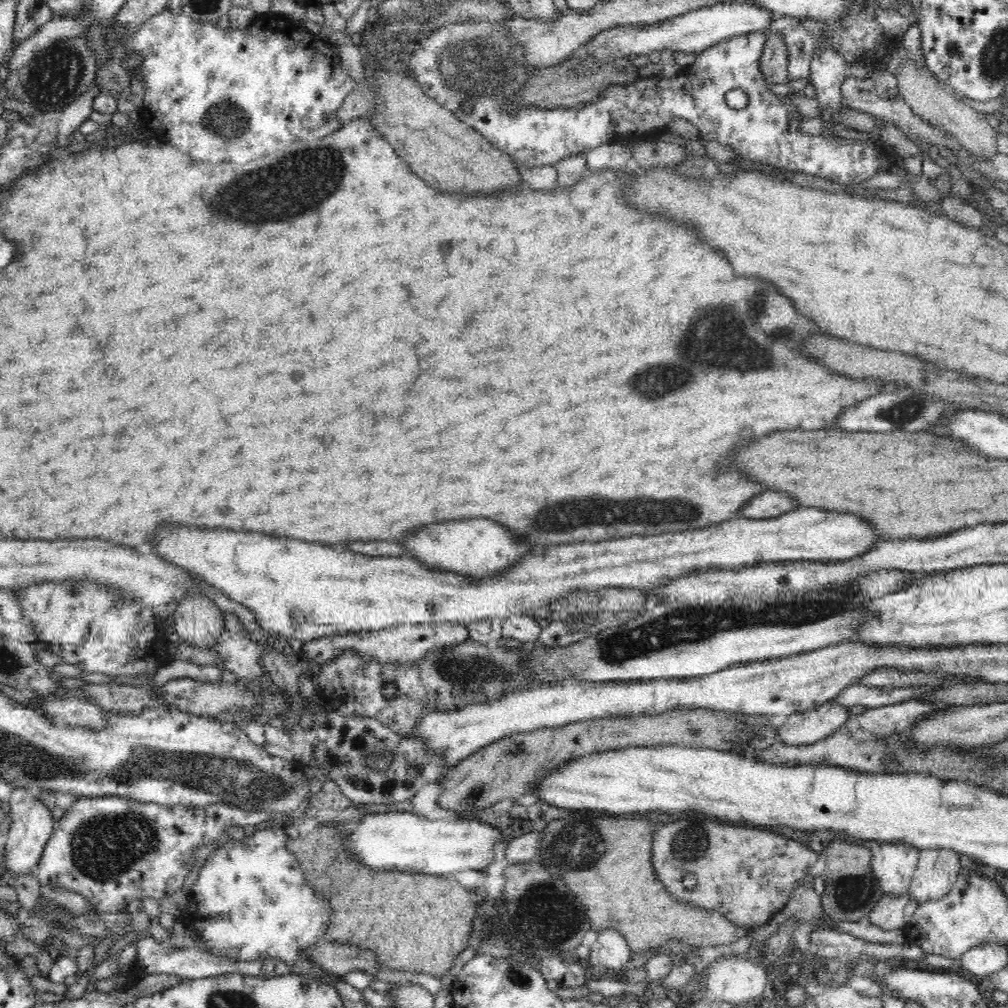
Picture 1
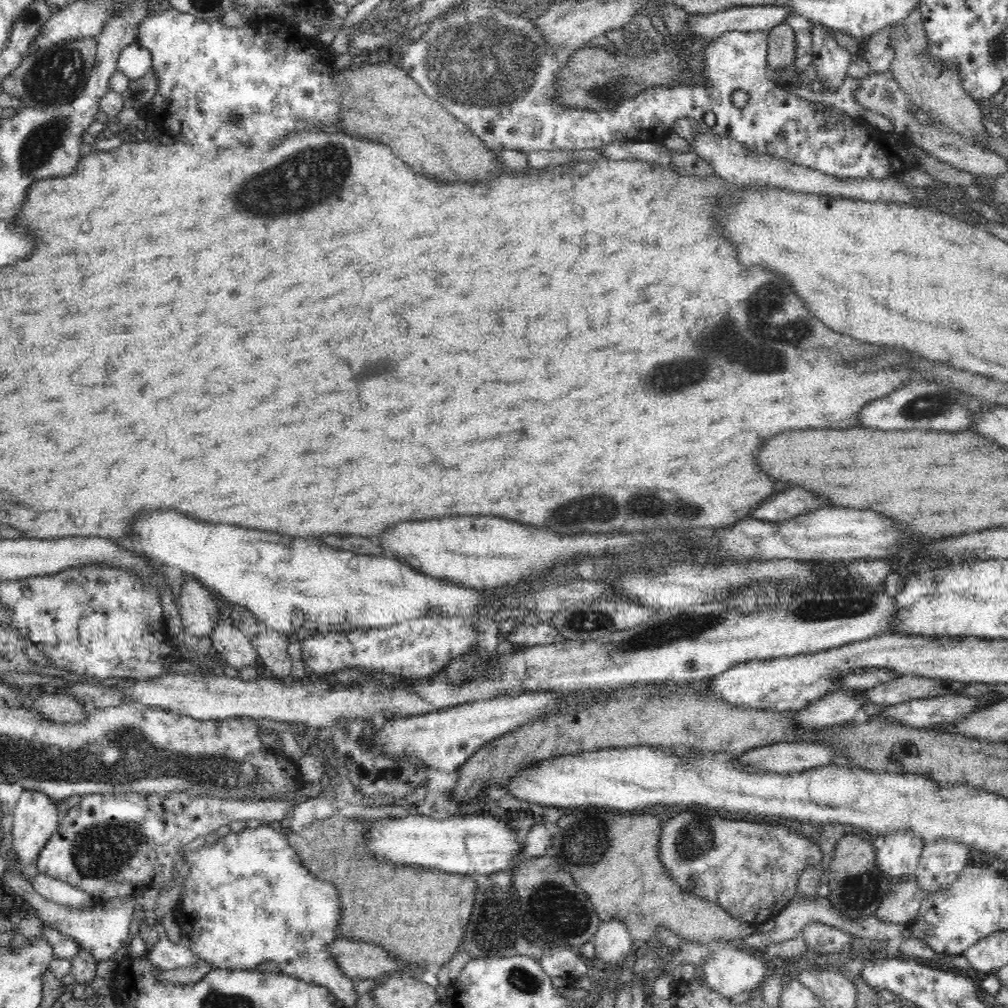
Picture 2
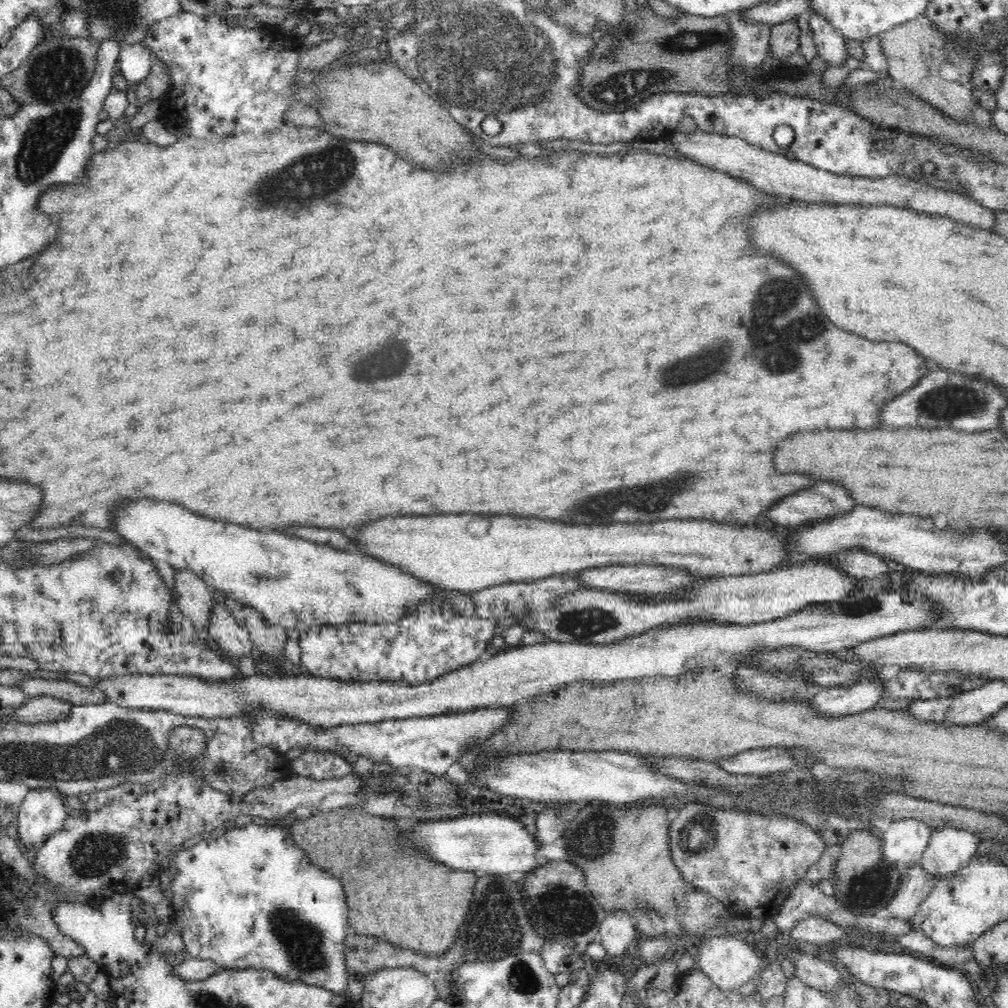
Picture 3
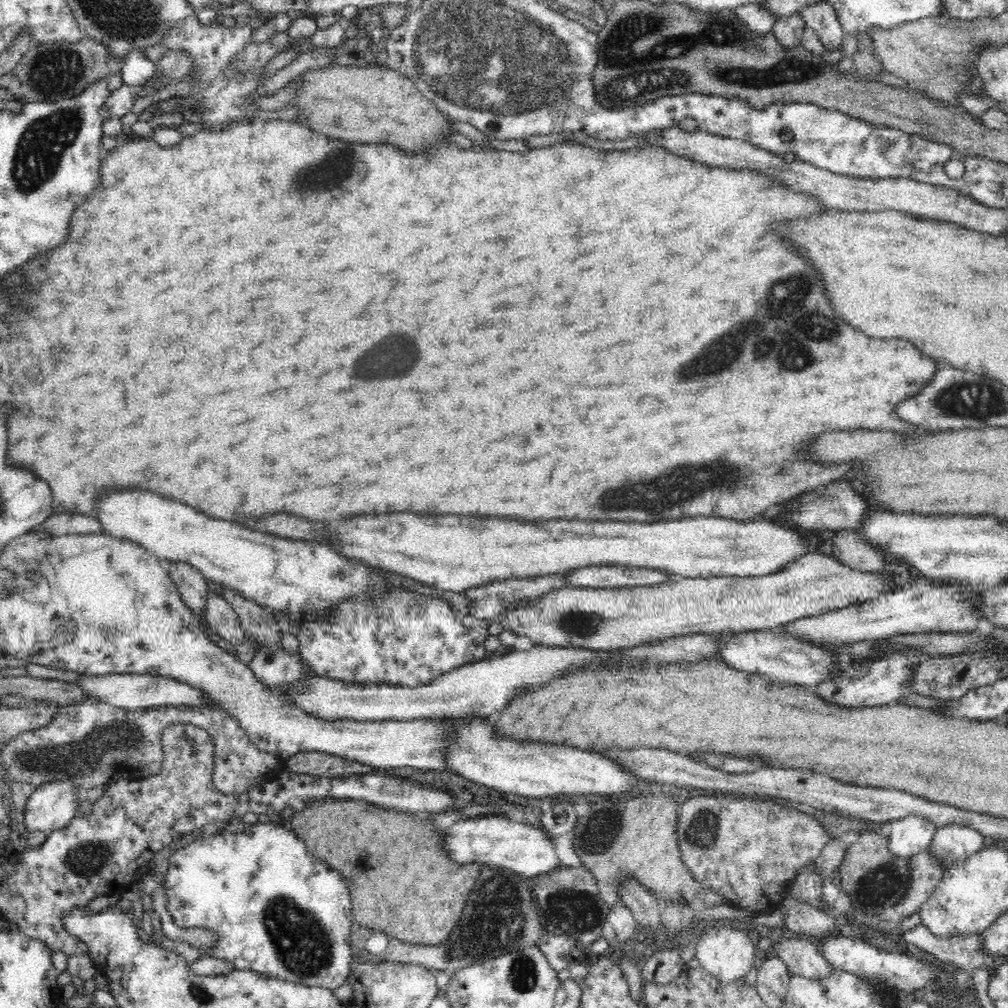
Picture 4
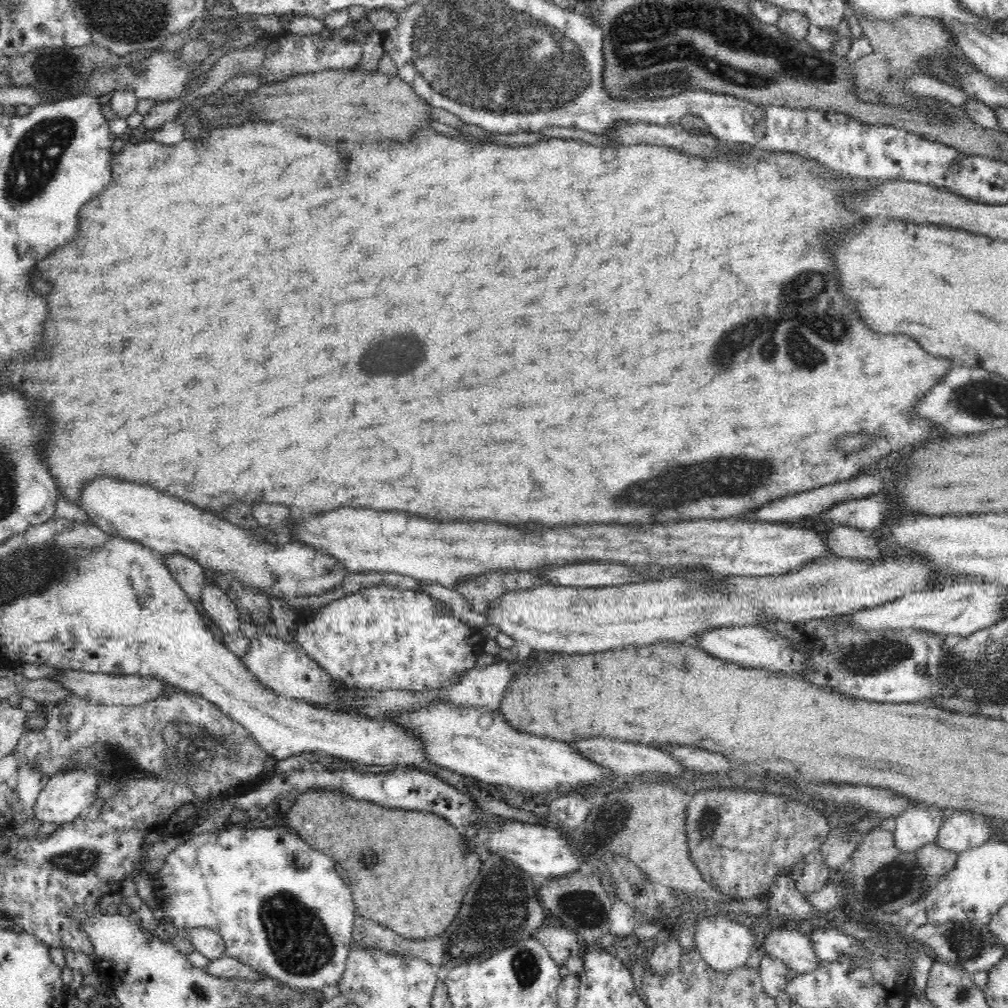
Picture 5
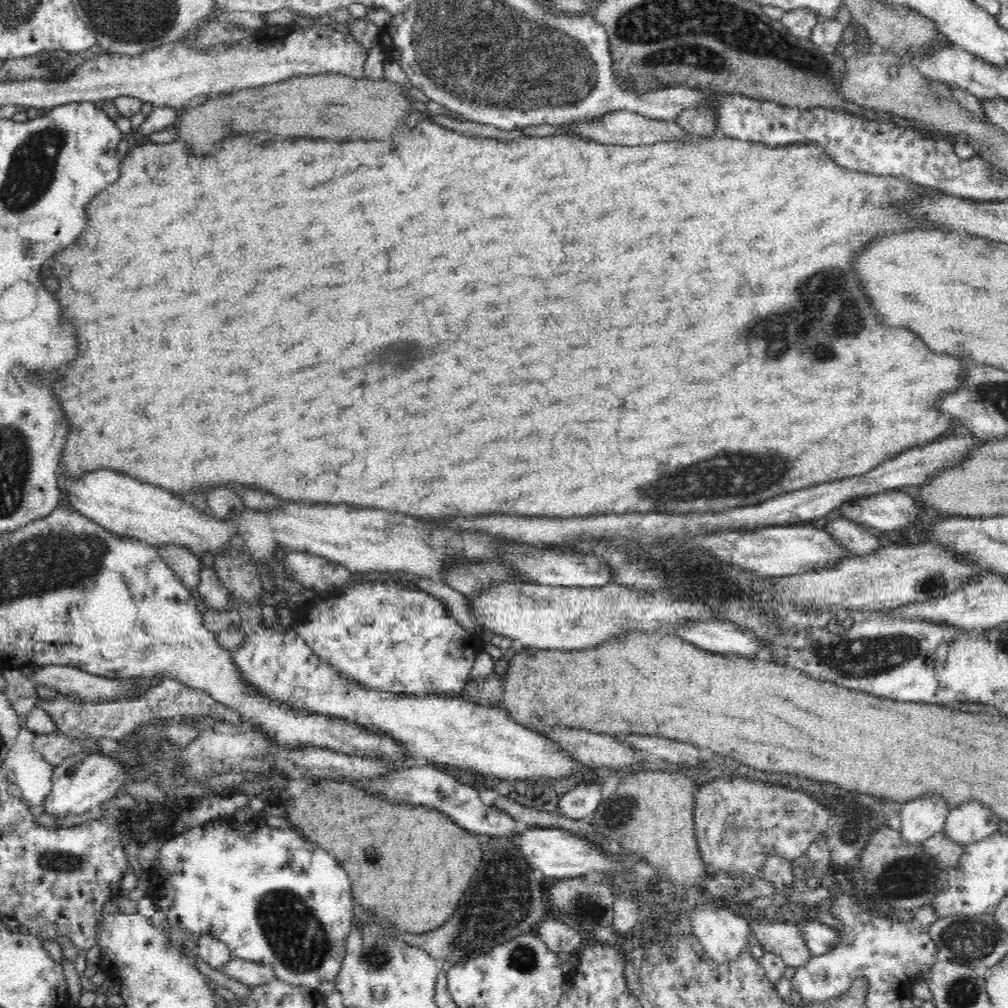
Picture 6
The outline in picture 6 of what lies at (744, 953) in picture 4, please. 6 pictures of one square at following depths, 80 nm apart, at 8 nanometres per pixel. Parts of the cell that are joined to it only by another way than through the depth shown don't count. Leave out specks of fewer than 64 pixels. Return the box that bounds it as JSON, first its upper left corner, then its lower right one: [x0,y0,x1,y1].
[690,899,754,965]

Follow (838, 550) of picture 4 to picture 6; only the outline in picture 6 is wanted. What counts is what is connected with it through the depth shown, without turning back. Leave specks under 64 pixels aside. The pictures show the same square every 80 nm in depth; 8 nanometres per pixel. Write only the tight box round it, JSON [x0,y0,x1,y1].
[825,518,879,557]

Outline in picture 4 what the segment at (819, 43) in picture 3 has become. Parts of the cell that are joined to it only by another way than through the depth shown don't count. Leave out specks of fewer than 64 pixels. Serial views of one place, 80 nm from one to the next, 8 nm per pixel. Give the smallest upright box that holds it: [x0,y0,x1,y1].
[802,3,845,53]

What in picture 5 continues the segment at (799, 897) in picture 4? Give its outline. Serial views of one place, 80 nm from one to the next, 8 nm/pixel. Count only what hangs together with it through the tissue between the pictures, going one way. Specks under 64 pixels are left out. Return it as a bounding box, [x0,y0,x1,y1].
[795,850,832,898]

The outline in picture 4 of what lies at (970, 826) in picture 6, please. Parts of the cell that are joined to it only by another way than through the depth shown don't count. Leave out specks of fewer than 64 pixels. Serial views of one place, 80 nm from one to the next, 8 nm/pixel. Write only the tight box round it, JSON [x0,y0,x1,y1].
[926,824,986,870]

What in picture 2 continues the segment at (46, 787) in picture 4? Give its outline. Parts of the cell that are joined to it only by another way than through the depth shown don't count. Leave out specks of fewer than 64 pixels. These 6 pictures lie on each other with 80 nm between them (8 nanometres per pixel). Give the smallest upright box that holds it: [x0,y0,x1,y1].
[10,789,58,866]

